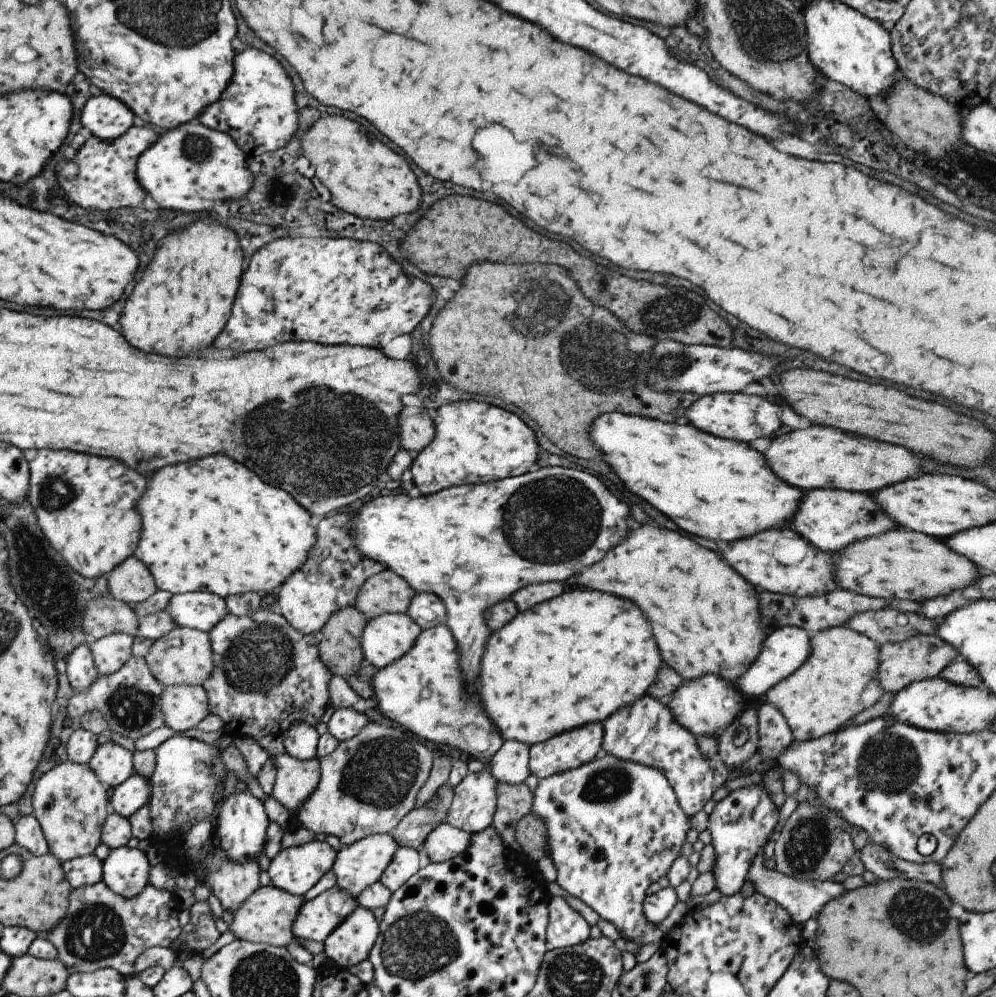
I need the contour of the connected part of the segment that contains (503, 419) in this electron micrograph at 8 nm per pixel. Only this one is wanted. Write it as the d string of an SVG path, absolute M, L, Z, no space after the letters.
M472 400L443 404L432 420L435 426L433 440L413 455L409 468L412 474L410 485L419 488L419 496L429 496L450 486L488 483L507 476L519 476L527 472L537 458L539 446L535 444L533 430L514 413L497 406Z

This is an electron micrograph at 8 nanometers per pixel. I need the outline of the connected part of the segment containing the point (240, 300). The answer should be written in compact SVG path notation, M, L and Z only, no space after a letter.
M288 236L273 240L273 242L266 242L265 246L261 246L257 252L249 259L249 266L241 276L241 284L239 290L235 294L235 300L230 308L229 318L223 326L223 330L219 332L219 336L213 340L215 348L231 348L235 352L245 352L245 350L263 350L271 344L281 344L285 341L311 341L314 343L321 343L322 345L359 345L363 347L382 349L387 342L391 342L393 338L399 335L411 334L412 330L425 318L425 314L429 312L433 304L433 288L427 282L409 274L405 274L401 270L398 262L393 262L388 253L385 253L383 247L372 242L359 242L353 239L344 238L325 238L325 237L299 237L291 238Z

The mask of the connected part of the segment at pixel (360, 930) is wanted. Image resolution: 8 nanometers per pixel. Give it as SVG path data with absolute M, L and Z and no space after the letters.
M357 905L355 910L323 940L323 953L337 967L348 969L368 957L377 938L378 923L370 910Z

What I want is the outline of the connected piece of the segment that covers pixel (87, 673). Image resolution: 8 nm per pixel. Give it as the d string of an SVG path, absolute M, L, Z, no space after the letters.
M86 644L77 646L67 658L66 677L74 692L83 692L98 677L91 652Z

